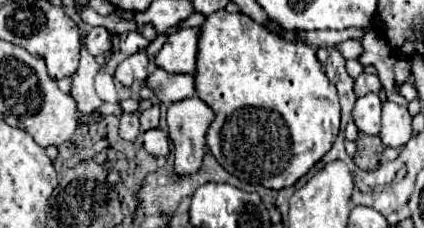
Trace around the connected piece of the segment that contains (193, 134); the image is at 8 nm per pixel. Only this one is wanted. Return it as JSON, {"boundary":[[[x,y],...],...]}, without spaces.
{"boundary":[[[198,96],[174,102],[166,112],[170,140],[174,144],[176,172],[194,174],[198,172],[206,152],[206,130],[214,120],[212,108],[208,108]]]}

